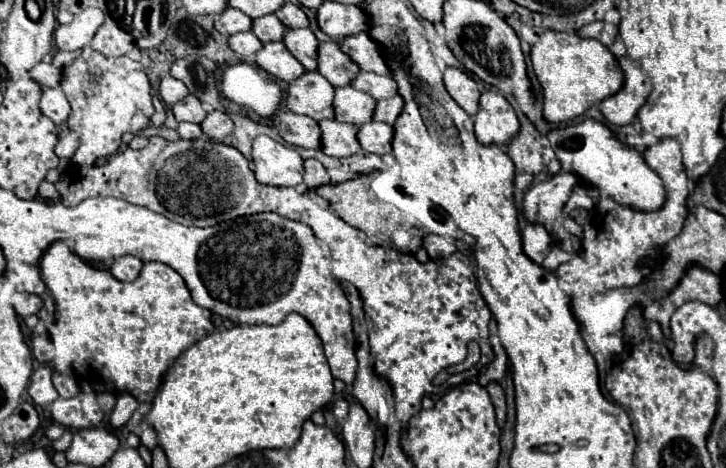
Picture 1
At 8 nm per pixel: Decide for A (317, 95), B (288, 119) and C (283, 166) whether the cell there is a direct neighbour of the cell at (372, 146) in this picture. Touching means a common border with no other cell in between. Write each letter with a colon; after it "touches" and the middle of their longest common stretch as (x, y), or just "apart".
A: apart
B: apart
C: apart

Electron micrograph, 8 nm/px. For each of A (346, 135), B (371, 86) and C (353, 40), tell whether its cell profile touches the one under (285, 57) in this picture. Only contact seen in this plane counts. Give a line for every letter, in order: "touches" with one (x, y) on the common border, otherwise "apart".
A: apart
B: apart
C: apart

